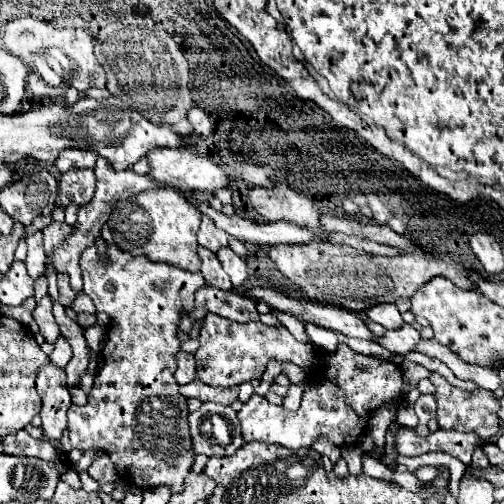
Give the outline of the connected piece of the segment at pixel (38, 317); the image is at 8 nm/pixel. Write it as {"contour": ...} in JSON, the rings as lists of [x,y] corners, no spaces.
{"contour":[[[43,296],[43,298],[37,302],[35,310],[33,310],[33,318],[35,318],[37,326],[39,326],[39,332],[43,334],[43,338],[45,338],[47,342],[55,342],[57,336],[59,336],[59,326],[57,326],[57,322],[55,322],[55,318],[53,318],[51,304],[53,304],[51,298],[49,298],[49,296]]]}

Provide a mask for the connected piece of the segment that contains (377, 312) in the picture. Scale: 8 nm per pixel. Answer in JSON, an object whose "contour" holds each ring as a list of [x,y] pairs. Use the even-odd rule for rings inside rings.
{"contour":[[[377,304],[377,306],[373,306],[373,308],[367,310],[367,316],[373,322],[379,322],[381,326],[385,326],[387,330],[401,328],[401,324],[403,324],[401,312],[397,310],[395,304]]]}

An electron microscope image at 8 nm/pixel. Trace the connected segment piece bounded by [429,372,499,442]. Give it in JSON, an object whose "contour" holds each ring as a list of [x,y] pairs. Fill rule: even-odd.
{"contour":[[[439,372],[429,374],[429,382],[437,388],[435,390],[435,400],[437,400],[437,420],[441,428],[453,428],[459,432],[477,432],[481,442],[487,442],[497,436],[499,432],[499,418],[497,418],[497,398],[489,390],[479,390],[479,392],[465,392],[455,386],[451,386]]]}

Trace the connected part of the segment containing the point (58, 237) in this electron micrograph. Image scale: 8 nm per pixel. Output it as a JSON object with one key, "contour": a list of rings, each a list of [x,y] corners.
{"contour":[[[53,222],[49,224],[47,228],[43,228],[43,246],[45,246],[45,252],[51,254],[53,248],[65,240],[65,236],[71,232],[71,226],[69,224],[61,224],[61,222]]]}

